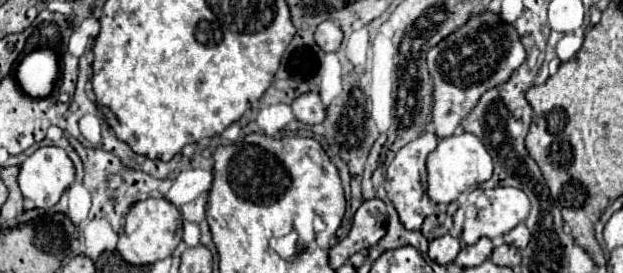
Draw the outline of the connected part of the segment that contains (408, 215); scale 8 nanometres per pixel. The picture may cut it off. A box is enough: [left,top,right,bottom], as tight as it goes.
[388,131,438,231]

